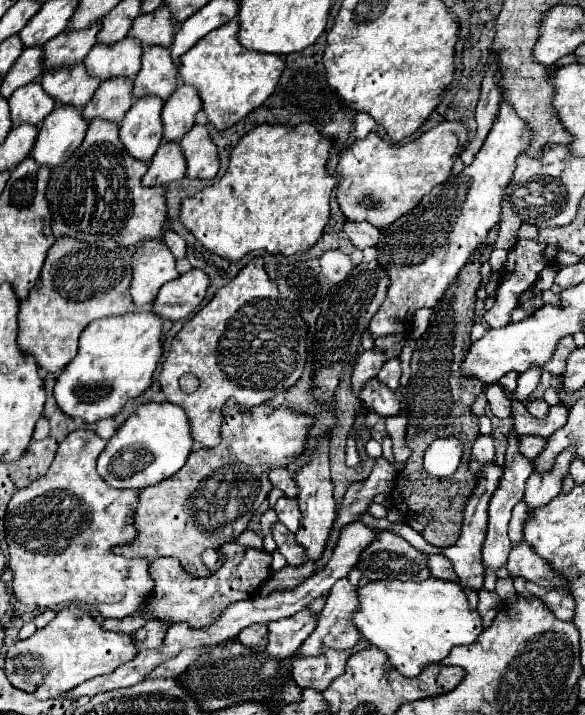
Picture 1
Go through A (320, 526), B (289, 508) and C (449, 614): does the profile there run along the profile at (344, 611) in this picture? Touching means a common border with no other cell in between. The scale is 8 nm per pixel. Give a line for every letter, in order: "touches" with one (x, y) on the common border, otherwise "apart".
A: apart
B: apart
C: touches (356, 611)

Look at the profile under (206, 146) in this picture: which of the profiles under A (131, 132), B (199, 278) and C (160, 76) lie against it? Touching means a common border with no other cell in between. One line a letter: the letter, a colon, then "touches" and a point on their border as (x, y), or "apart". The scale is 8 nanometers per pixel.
A: apart
B: apart
C: apart

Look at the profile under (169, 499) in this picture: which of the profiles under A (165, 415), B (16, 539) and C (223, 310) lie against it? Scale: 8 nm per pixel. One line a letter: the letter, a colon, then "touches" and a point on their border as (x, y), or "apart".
A: touches (171, 475)
B: touches (135, 537)
C: touches (219, 434)

